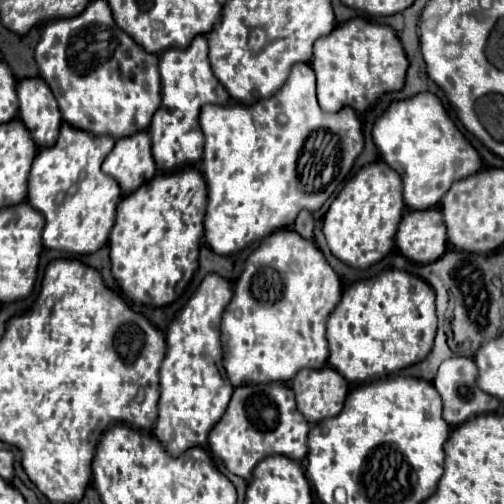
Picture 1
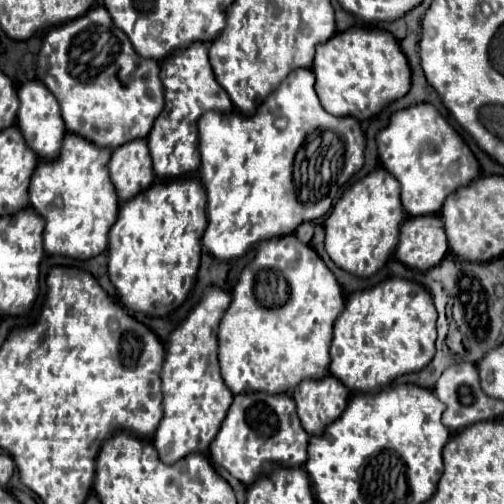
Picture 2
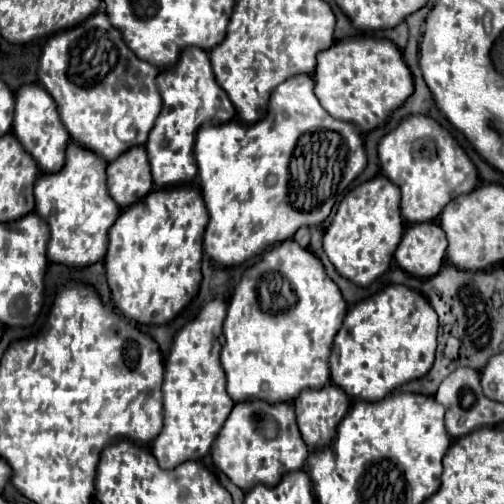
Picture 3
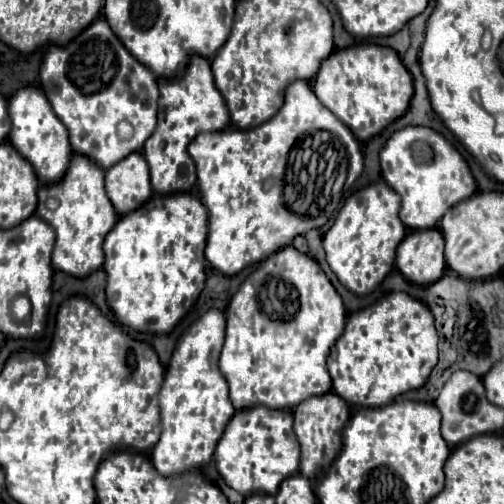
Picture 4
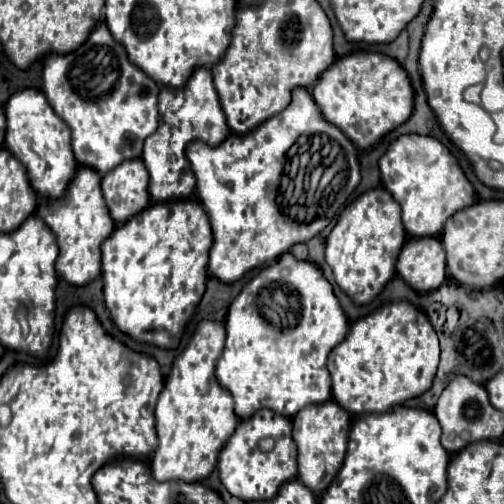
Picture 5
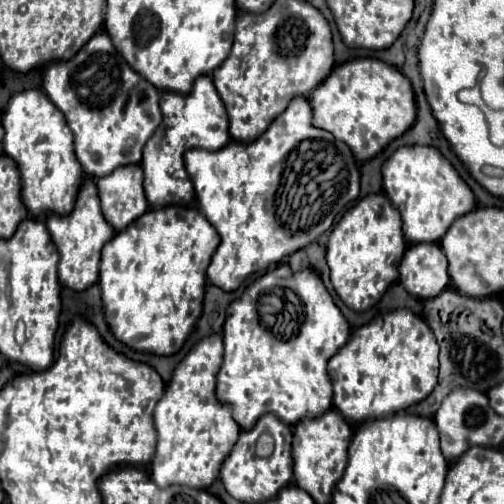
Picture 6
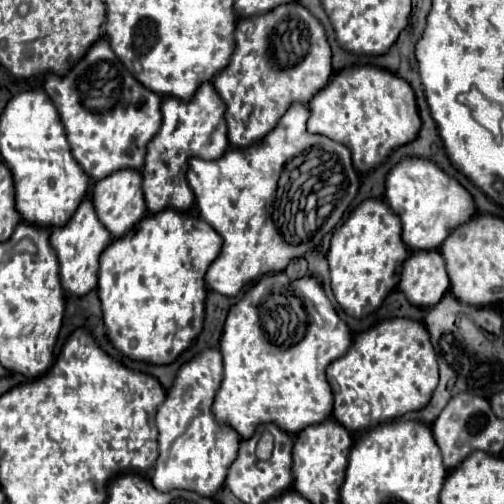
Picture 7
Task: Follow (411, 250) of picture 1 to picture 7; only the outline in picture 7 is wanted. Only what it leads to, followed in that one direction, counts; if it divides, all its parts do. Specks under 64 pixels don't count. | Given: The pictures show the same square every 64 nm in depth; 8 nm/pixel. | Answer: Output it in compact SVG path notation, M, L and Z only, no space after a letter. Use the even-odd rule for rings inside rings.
M438 250L412 252L404 262L398 286L414 306L428 308L440 302L450 286L442 254Z

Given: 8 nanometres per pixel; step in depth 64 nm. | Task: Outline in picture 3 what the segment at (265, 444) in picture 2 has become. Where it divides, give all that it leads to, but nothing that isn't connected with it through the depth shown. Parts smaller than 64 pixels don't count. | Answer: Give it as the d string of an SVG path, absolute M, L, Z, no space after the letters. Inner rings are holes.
M266 400L236 402L224 422L214 446L214 464L244 492L256 484L274 486L282 474L300 470L308 458L308 446L298 430L294 406L290 402L268 404Z

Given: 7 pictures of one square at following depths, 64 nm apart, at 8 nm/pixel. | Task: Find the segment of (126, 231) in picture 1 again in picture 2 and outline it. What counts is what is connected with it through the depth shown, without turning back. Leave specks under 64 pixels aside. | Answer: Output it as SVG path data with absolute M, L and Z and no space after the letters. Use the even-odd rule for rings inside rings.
M178 178L178 180L164 180L154 182L150 188L126 200L120 206L118 220L110 228L108 238L108 274L118 292L122 304L132 312L146 312L146 314L168 314L178 308L188 292L196 282L196 272L200 266L200 236L204 234L204 186L198 178Z

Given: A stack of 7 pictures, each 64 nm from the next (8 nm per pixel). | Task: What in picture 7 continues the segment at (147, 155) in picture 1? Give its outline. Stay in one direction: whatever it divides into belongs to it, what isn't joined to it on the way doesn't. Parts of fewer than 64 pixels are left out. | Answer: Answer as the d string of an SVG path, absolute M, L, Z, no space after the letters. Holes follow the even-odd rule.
M126 168L124 172L114 172L112 176L98 180L92 188L92 198L94 198L98 218L114 238L124 236L128 230L132 230L132 226L136 226L146 216L148 208L144 204L144 194L140 184L142 184L142 174L138 170Z

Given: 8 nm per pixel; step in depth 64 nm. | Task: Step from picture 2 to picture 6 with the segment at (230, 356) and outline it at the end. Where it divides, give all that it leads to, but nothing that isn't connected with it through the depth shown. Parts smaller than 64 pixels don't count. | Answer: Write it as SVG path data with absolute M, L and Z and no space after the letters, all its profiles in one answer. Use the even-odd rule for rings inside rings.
M288 262L278 264L258 276L244 294L228 306L224 322L224 360L216 376L218 400L232 404L232 416L244 430L252 428L266 412L276 414L286 424L296 424L304 416L320 416L332 406L332 382L328 380L326 364L330 356L346 344L348 336L350 326L322 278L312 268L294 272Z

